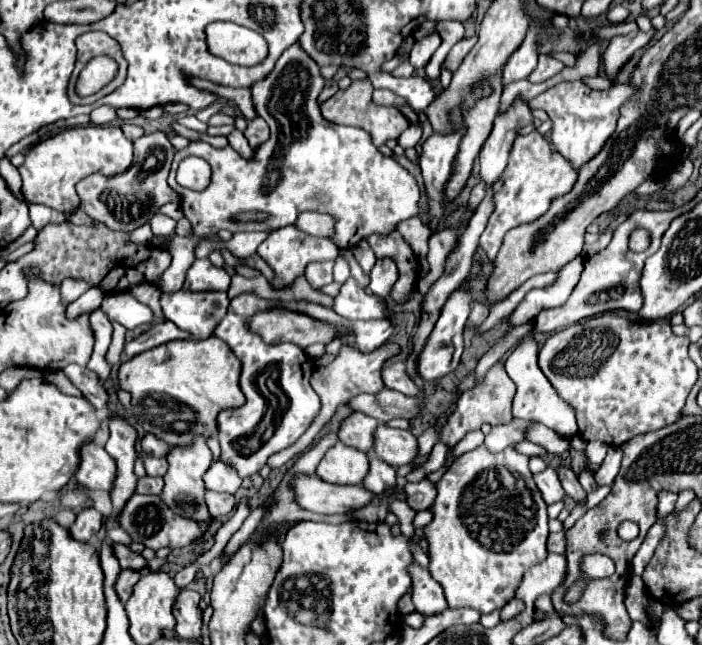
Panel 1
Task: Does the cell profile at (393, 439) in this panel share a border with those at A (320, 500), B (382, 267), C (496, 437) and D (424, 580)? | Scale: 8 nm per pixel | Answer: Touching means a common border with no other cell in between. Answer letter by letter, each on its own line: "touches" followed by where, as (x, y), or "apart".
A: apart
B: apart
C: apart
D: apart

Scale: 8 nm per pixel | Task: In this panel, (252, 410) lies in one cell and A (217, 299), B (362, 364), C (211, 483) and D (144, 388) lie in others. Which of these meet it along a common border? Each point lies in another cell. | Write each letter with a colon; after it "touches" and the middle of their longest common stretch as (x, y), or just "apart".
A: touches (221, 318)
B: touches (313, 418)
C: touches (234, 468)
D: touches (238, 380)

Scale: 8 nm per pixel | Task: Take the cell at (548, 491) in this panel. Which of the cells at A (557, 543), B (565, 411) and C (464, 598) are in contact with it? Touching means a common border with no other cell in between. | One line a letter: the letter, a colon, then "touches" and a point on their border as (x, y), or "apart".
A: apart
B: apart
C: touches (538, 490)

